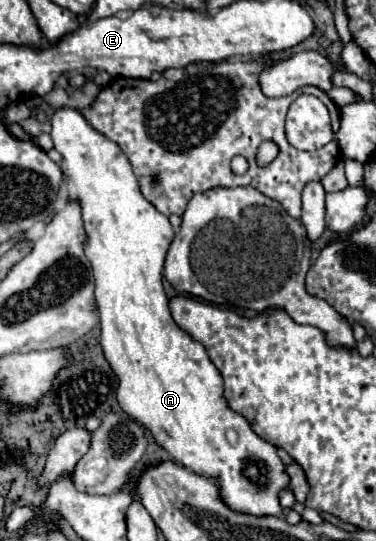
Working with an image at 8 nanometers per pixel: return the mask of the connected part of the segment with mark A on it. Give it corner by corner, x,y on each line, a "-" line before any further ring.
70,106
58,108
50,118
50,126
54,148
62,154
60,168
64,174
66,196
68,200
78,202
82,210
86,232
84,254
96,280
94,298
102,324
100,344
108,364
120,380
118,404
128,416
144,424
176,462
196,474
216,480
220,494
230,508
236,508
238,512
252,512
254,516
282,516
278,492
288,486
288,476
276,454
276,446
260,440
260,436
248,428
248,422
224,404
224,396
220,392
220,372
216,372
216,366
208,360
204,346
196,344
182,328
178,328
170,314
168,296
162,286
164,258
174,238
168,218
156,212
156,208
142,196
130,160
120,146
96,132
78,110

